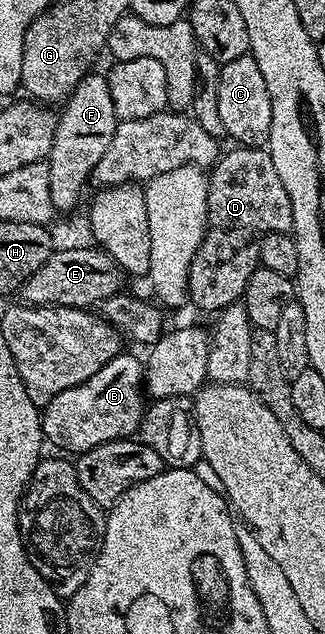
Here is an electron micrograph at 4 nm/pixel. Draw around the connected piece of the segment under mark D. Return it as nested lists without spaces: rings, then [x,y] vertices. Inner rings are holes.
[[[232,147],[211,166],[208,173],[208,226],[204,229],[204,238],[190,263],[188,272],[188,296],[191,304],[205,309],[209,315],[215,315],[221,309],[237,304],[242,297],[239,284],[251,275],[253,269],[260,265],[258,242],[265,233],[292,232],[292,212],[290,195],[282,187],[282,179],[274,171],[274,159],[264,147]]]

